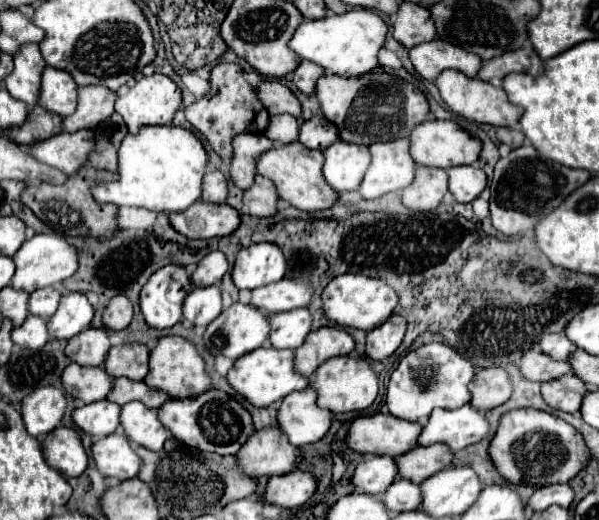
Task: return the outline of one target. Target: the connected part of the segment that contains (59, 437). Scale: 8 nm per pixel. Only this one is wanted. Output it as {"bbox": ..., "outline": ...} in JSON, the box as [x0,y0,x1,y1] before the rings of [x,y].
{"bbox":[42,427,88,477],"outline":[[[58,427],[50,431],[42,443],[42,451],[46,463],[60,469],[66,477],[78,477],[88,467],[88,455],[78,431],[72,427]]]}

